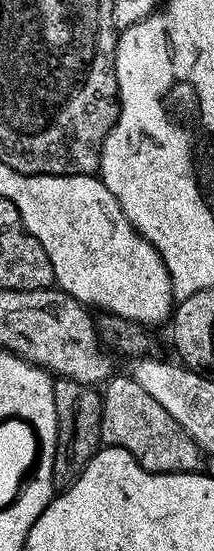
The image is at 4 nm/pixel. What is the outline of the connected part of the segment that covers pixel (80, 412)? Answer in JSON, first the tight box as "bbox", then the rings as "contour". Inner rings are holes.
{"bbox":[52,377,104,489],"contour":[[[63,377],[53,382],[52,392],[56,406],[56,464],[52,478],[61,488],[67,489],[102,446],[100,430],[104,400],[95,386],[82,389],[82,383]]]}

